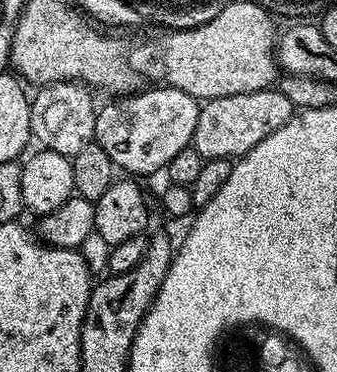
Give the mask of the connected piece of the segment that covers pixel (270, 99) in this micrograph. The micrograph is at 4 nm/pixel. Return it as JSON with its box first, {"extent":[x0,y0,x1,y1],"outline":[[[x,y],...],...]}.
{"extent":[191,88,295,158],"outline":[[[279,88],[260,90],[259,92],[243,92],[239,96],[219,96],[201,102],[199,120],[195,124],[195,132],[191,145],[201,153],[202,158],[242,158],[259,140],[267,140],[271,132],[283,128],[287,120],[291,120],[295,107]]]}

